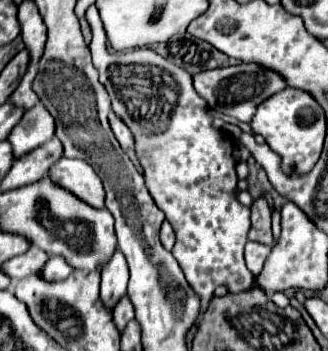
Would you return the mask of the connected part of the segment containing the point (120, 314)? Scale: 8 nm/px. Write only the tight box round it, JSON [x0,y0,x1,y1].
[112,297,134,333]

